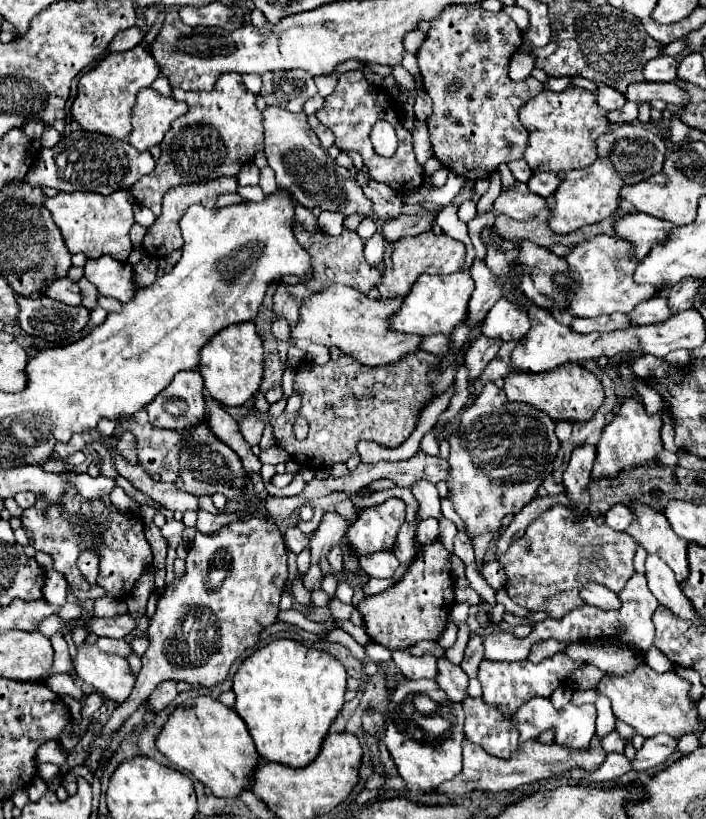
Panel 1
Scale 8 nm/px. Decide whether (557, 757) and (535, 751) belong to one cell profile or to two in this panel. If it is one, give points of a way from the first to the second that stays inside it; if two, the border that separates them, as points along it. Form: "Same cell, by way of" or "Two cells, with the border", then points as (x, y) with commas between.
Same cell, by way of (546, 754)

